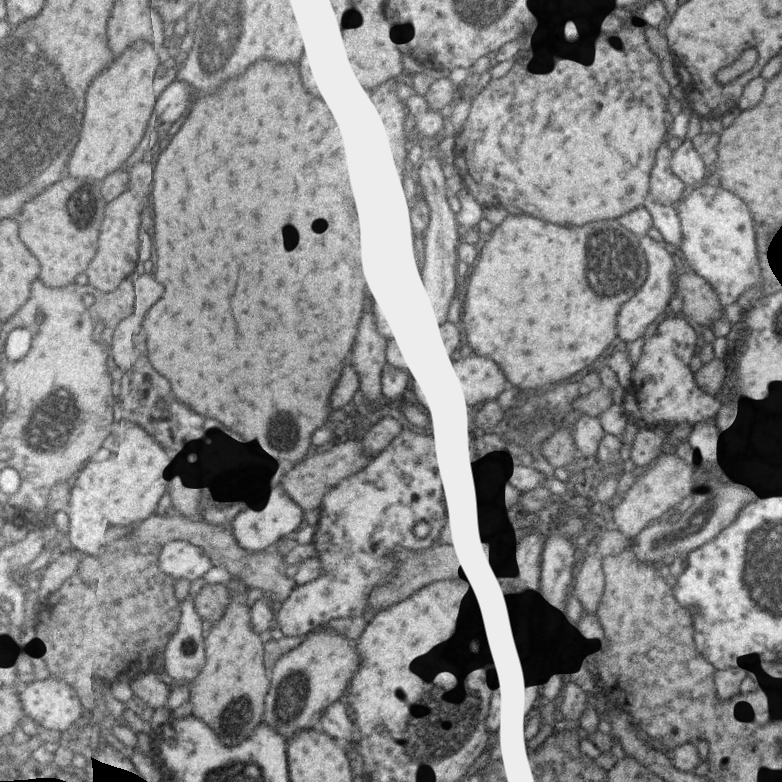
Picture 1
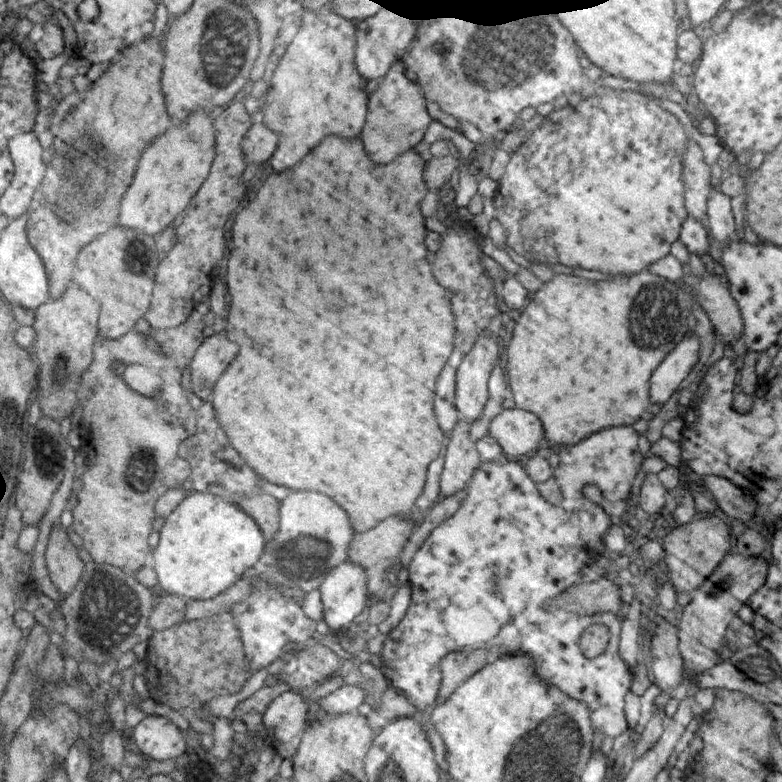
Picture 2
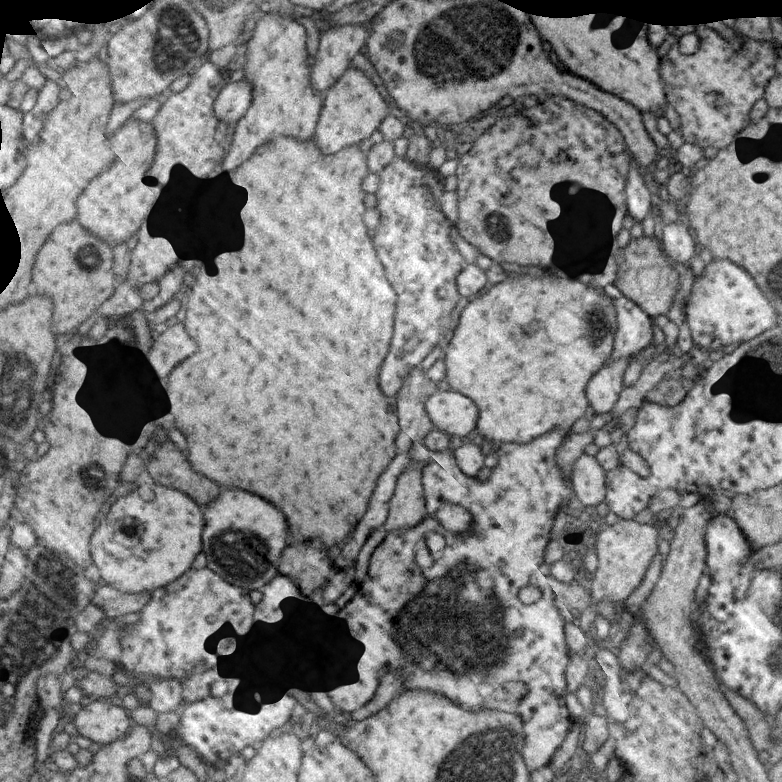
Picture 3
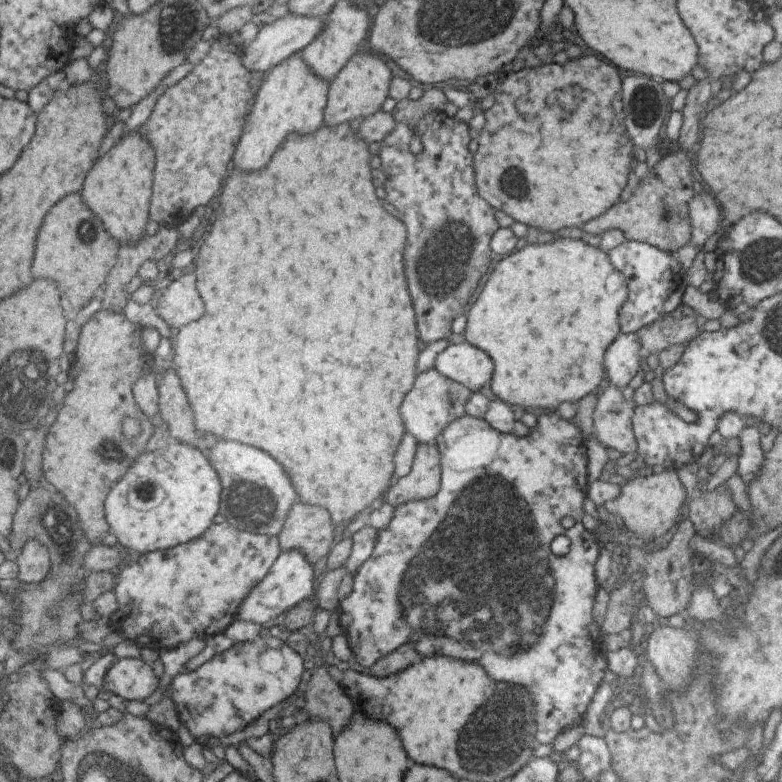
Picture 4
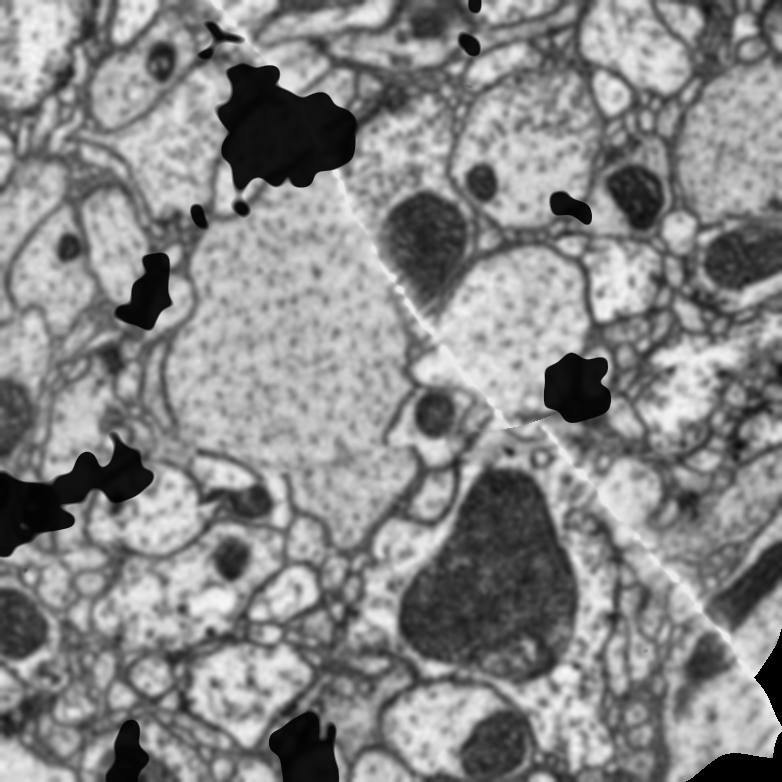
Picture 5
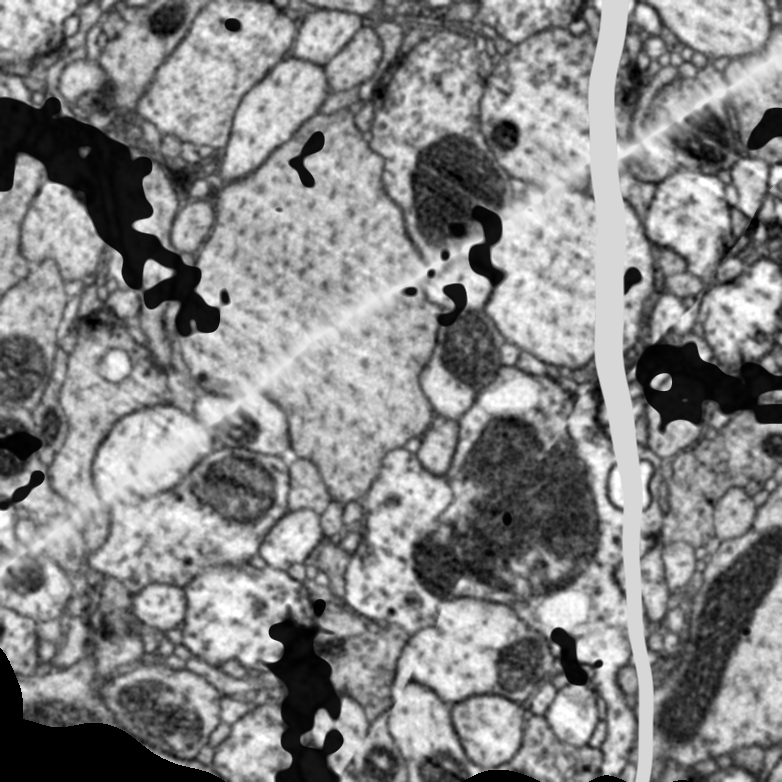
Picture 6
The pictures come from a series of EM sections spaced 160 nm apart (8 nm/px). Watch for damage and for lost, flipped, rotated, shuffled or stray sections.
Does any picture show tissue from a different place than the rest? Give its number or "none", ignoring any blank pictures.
none

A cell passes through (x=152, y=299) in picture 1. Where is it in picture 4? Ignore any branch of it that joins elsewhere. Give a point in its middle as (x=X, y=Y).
(x=180, y=304)

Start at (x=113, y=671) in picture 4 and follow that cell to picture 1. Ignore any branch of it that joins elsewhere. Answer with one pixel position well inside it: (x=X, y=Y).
(x=50, y=703)

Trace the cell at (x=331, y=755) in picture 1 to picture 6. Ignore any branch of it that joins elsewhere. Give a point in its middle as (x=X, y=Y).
(x=489, y=728)

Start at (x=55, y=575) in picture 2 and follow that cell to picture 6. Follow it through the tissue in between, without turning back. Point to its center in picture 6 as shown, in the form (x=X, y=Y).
(x=64, y=542)

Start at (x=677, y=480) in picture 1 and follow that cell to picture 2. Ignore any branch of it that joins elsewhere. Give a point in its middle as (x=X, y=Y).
(x=693, y=551)

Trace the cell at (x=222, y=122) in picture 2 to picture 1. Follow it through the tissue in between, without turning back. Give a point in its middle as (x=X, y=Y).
(x=119, y=256)

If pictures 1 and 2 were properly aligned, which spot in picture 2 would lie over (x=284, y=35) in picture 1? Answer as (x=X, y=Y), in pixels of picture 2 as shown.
(x=348, y=92)

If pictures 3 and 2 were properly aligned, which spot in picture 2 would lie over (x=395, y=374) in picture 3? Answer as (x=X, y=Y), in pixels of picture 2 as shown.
(x=450, y=388)

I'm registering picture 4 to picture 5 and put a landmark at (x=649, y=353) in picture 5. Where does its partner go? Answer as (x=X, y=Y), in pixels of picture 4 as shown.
(x=666, y=356)

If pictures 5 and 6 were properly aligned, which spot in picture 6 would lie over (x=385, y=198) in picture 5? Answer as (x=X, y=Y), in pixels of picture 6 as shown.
(x=421, y=149)

